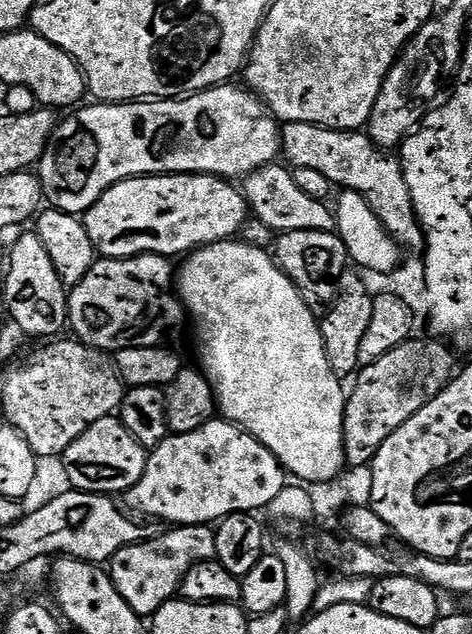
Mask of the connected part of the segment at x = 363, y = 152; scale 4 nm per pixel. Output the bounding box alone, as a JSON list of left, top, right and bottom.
[281,123,425,252]

